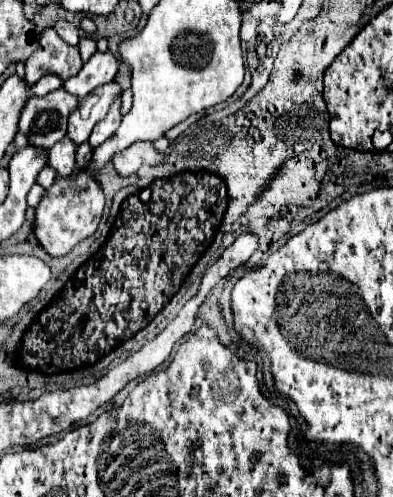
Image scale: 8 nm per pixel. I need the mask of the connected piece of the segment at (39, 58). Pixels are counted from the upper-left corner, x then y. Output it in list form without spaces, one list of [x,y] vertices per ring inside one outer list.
[[[43,29],[39,35],[39,47],[25,61],[25,81],[37,83],[47,73],[57,73],[63,81],[77,75],[83,67],[79,49],[67,45],[53,29]]]

